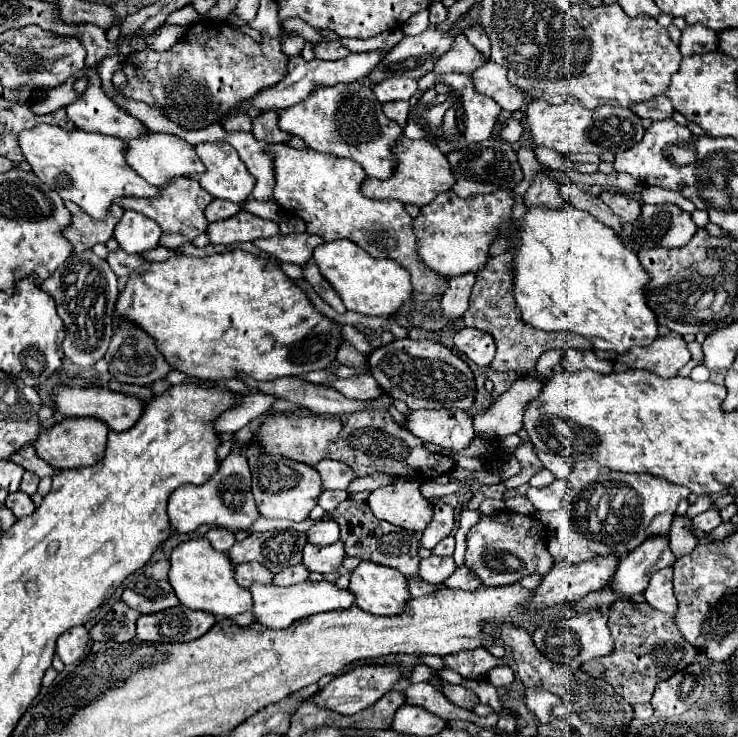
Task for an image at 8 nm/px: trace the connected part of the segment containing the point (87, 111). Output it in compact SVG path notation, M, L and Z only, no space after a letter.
M97 65L89 67L89 73L87 73L89 85L87 85L85 93L79 99L75 99L73 103L69 103L65 107L67 117L75 123L77 129L93 131L93 133L105 133L105 135L113 135L113 137L119 137L119 139L135 139L135 137L147 133L145 125L141 125L139 119L135 119L133 115L129 115L121 107L117 107L113 101L109 101L109 97L101 89L101 77L99 77L99 73L97 73L95 67Z

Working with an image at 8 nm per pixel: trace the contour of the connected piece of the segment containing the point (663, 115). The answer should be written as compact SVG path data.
M659 95L655 99L633 105L631 111L637 113L641 119L669 119L673 117L675 109L671 107L671 101L665 95Z

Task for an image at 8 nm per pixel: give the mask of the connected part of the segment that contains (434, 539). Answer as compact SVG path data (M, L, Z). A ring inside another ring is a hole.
M431 499L433 507L435 507L435 515L431 525L427 527L427 531L423 531L423 547L425 549L433 549L441 539L449 537L453 527L455 527L455 519L453 519L453 507L445 505L441 499Z

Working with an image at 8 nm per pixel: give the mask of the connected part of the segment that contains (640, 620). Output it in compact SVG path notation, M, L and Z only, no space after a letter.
M613 603L609 609L609 629L615 641L615 651L603 659L583 663L581 669L591 677L599 677L611 683L615 691L631 705L649 703L655 685L675 675L675 671L683 671L683 667L695 663L699 653L683 639L683 635L679 635L679 627L675 627L675 619L671 615L655 611L647 603Z

